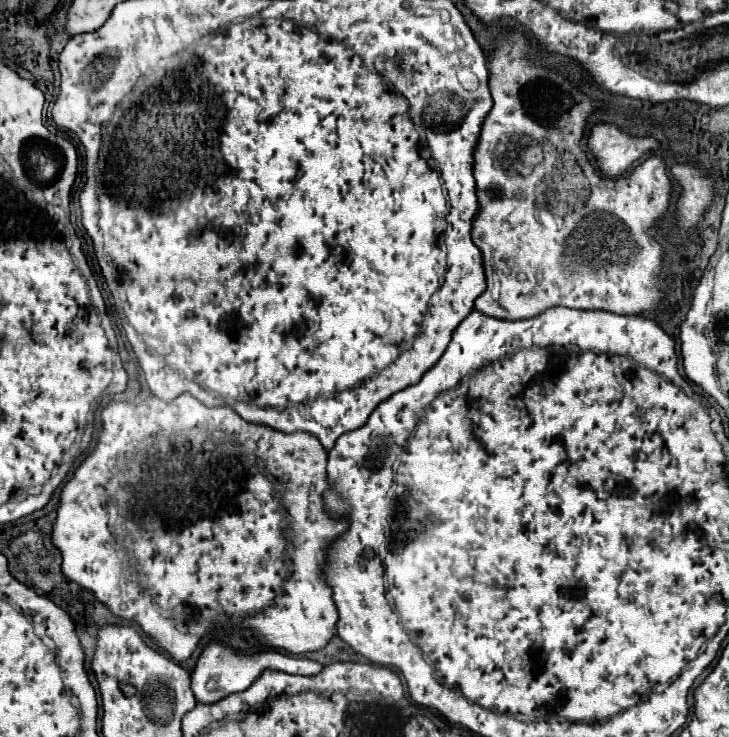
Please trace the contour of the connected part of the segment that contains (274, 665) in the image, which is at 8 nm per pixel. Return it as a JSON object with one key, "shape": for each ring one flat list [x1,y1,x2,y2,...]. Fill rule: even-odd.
{"shape":[[208,641,208,645,204,647,202,655,196,661,194,673,192,673,192,691,196,695,196,701,200,703,216,703,224,697,228,697,230,693,236,691,244,691,248,689,260,675,260,671,264,669,276,669,276,671,284,671,284,673,296,673,296,675,316,675,322,665,310,659,302,659,302,657,294,657,294,655,286,655,274,649,264,649,258,653,238,653,232,647,220,643,220,641],[208,681,216,681,216,687,210,691,210,687,206,685]]}

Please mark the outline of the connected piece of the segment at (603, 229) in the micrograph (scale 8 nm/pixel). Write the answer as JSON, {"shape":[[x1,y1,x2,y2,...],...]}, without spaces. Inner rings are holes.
{"shape":[[510,31,510,33,502,33,500,39,496,39,496,51,492,57,492,67,490,67,490,91,492,91,492,99,494,99,494,107,490,111,490,115,486,117,484,125,482,125,482,135,480,135,480,143,478,149,474,153,476,163,474,163,474,177,476,177,476,185,478,185,478,197,480,197,480,213,474,219,474,229,472,229,472,239,474,243,480,247,482,255,484,255,484,267,486,267,486,281,488,281,488,289,476,299,476,309,482,311,484,315,490,317,498,317,498,319,526,319,526,317,536,317,538,313,562,305,562,307,570,307,570,309,602,309,602,311,612,311,618,315,638,315,644,311,652,311,660,305,664,293,662,289,666,287,666,281,672,279,672,275,660,275,662,271,666,271,666,265,662,261,662,247,660,243,648,235,650,227,656,223,658,217,662,217,668,209,668,201,670,201,670,179,666,173,666,165,664,159,660,157,650,157,644,163,640,163,634,173,630,175,622,175,622,177,601,176,594,167,590,165,586,151,584,151,584,143,582,143,582,131,586,125,586,117,596,109,596,103,590,101,586,95,582,95,572,83,568,83,566,77,562,77,560,73,548,71,534,65,532,61,526,59,528,53,528,41,520,31],[530,139,532,143,540,149,540,161,530,169]]}

